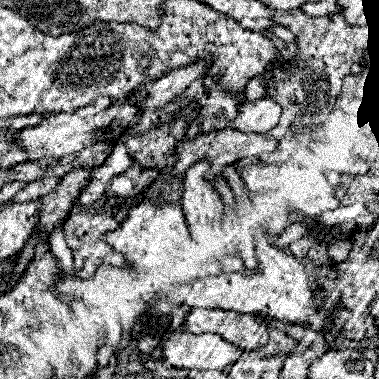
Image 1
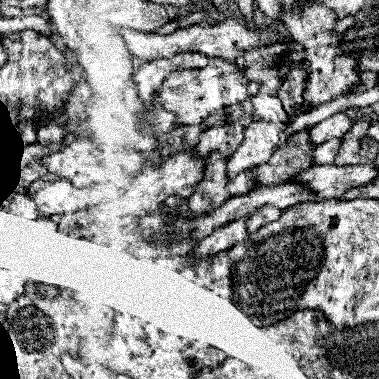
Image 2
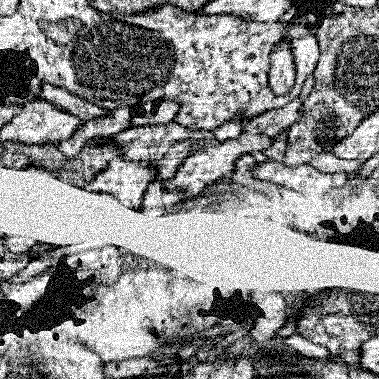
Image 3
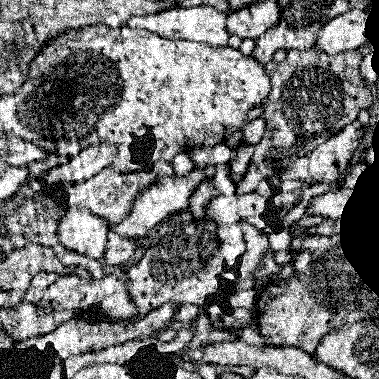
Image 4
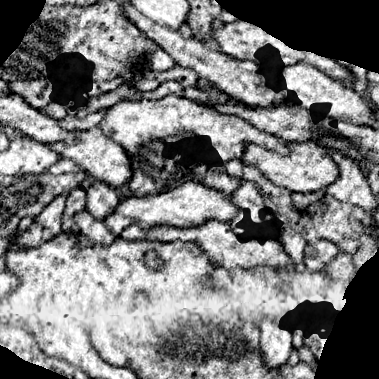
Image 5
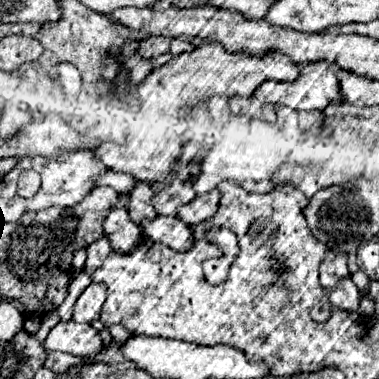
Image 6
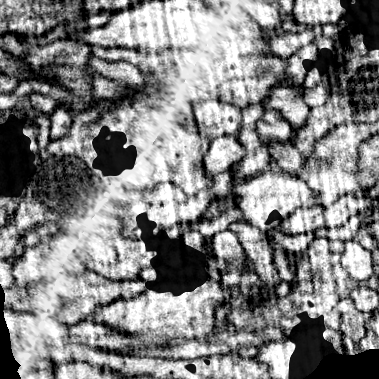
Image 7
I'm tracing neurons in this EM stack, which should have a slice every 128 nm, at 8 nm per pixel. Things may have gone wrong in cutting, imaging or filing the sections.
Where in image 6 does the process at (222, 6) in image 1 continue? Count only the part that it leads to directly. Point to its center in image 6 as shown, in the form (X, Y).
(185, 361)

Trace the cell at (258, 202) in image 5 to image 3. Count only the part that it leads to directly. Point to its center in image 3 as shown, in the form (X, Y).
(128, 184)

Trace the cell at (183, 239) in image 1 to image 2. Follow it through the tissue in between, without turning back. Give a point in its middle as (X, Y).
(194, 93)

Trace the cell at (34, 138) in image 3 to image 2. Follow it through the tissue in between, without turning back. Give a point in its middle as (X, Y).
(329, 181)

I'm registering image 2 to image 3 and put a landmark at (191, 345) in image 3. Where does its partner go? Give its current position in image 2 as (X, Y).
(173, 31)

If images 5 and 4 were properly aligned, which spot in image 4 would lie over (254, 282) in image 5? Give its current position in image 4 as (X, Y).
(36, 197)

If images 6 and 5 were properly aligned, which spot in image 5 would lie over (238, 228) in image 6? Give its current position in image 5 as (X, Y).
(179, 264)

